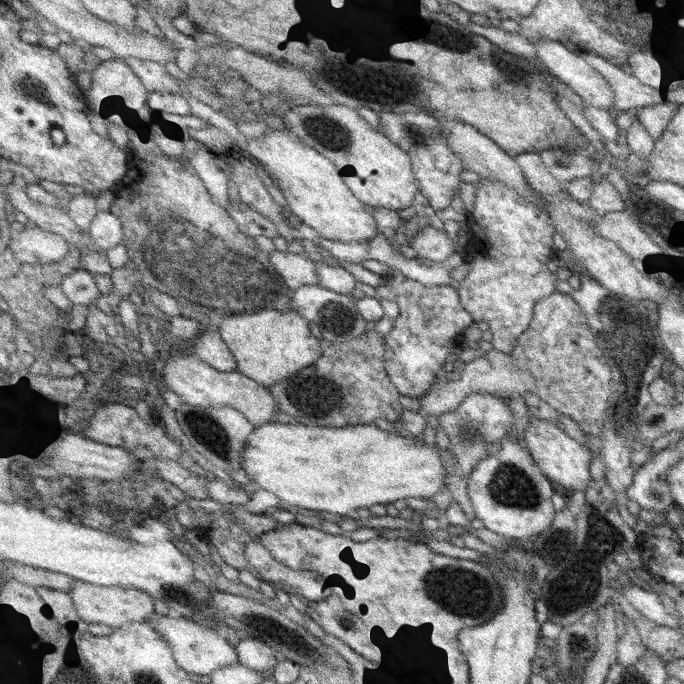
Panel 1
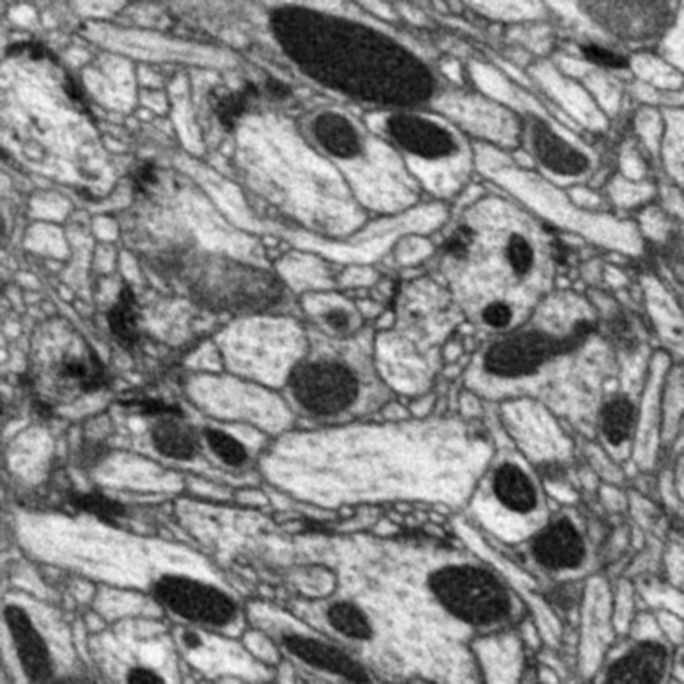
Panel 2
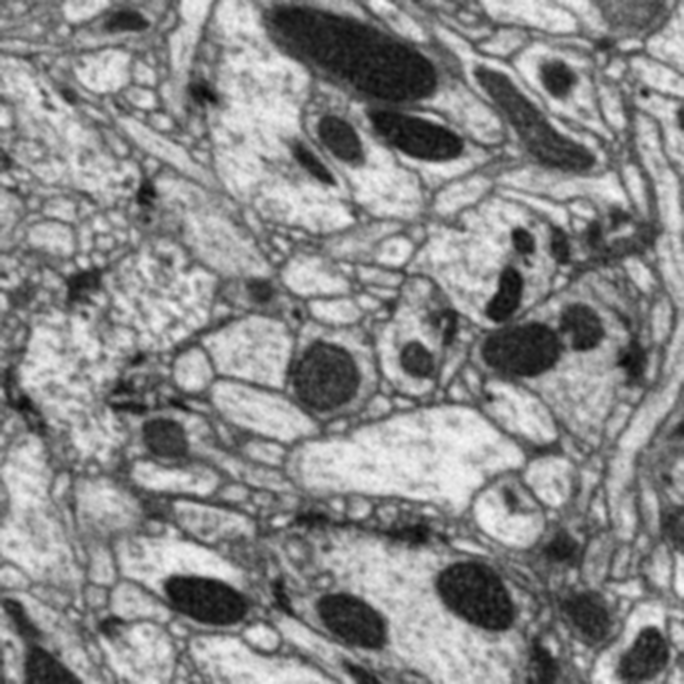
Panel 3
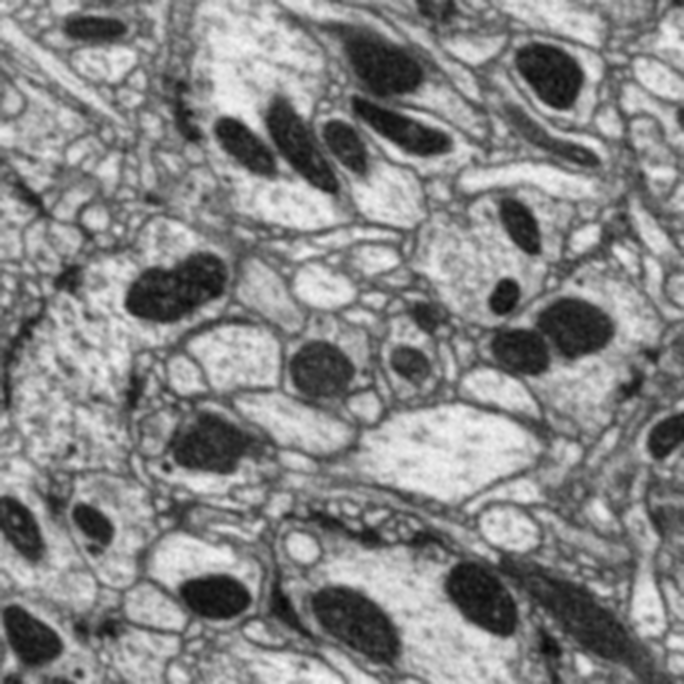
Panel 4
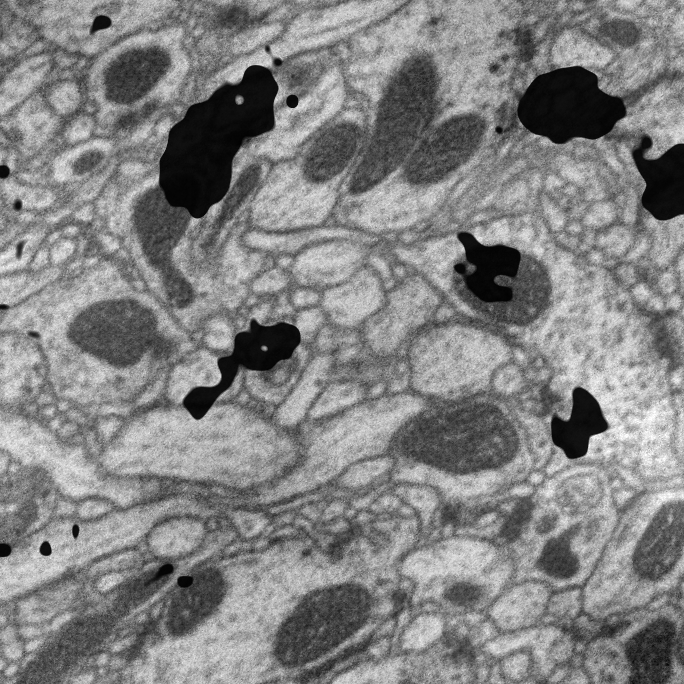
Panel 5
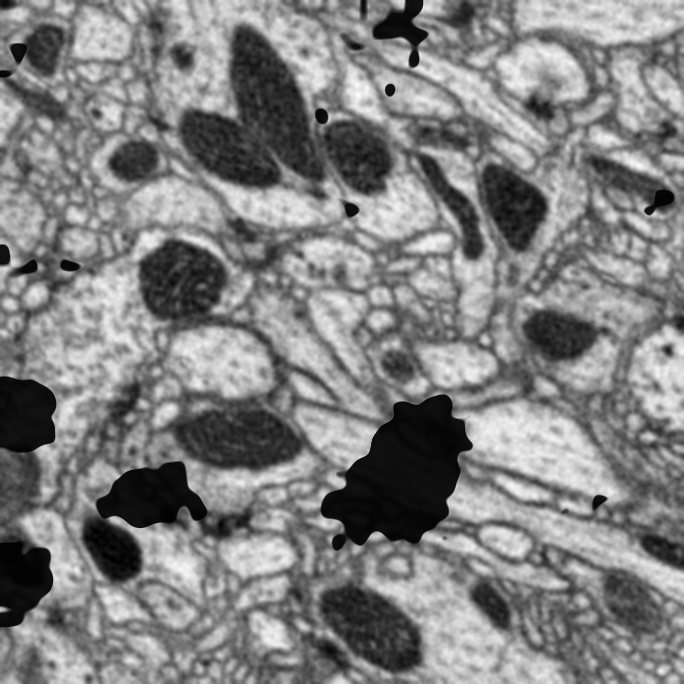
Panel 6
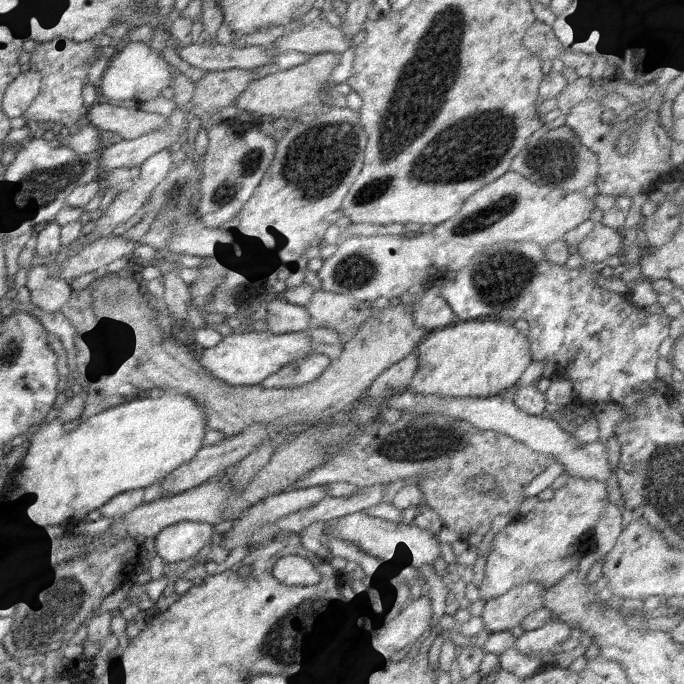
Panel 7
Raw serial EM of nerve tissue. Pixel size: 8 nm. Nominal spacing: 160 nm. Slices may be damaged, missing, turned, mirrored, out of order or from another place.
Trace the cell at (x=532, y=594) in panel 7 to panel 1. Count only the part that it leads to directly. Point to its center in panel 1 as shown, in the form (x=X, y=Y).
(x=114, y=607)

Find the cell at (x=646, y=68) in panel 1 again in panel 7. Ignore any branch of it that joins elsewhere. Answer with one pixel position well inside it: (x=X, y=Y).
(x=18, y=93)

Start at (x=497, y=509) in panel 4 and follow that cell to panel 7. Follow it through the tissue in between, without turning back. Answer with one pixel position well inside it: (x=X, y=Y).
(x=184, y=540)

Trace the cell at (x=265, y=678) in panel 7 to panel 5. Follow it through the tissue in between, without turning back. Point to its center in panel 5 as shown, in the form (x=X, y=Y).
(x=447, y=664)

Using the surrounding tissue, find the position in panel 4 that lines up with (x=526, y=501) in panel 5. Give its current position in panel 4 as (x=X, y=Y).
(x=157, y=501)

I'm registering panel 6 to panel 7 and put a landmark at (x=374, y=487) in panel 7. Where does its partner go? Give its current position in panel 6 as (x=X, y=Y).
(x=309, y=487)

